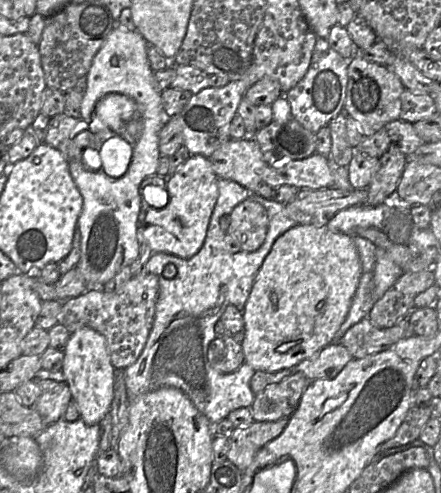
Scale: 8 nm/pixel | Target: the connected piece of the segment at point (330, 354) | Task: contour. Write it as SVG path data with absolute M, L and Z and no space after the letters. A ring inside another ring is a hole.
M334 342L323 347L311 358L300 362L293 371L302 373L311 381L332 379L353 358L346 347L339 342Z

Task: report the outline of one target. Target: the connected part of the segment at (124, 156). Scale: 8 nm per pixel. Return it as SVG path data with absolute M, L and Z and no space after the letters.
M120 137L107 140L99 151L103 171L111 177L123 176L132 159L132 146Z

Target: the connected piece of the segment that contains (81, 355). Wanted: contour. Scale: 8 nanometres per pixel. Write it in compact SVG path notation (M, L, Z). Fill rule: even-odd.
M82 327L71 333L64 349L61 371L76 403L81 419L87 425L100 424L111 410L114 398L116 369L111 363L105 337L90 327Z

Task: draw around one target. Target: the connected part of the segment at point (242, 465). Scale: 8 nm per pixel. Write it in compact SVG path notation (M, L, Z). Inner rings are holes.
M289 418L273 422L254 421L248 426L235 428L229 437L230 449L227 460L243 473L251 465L257 452L268 442L278 437L287 426Z

